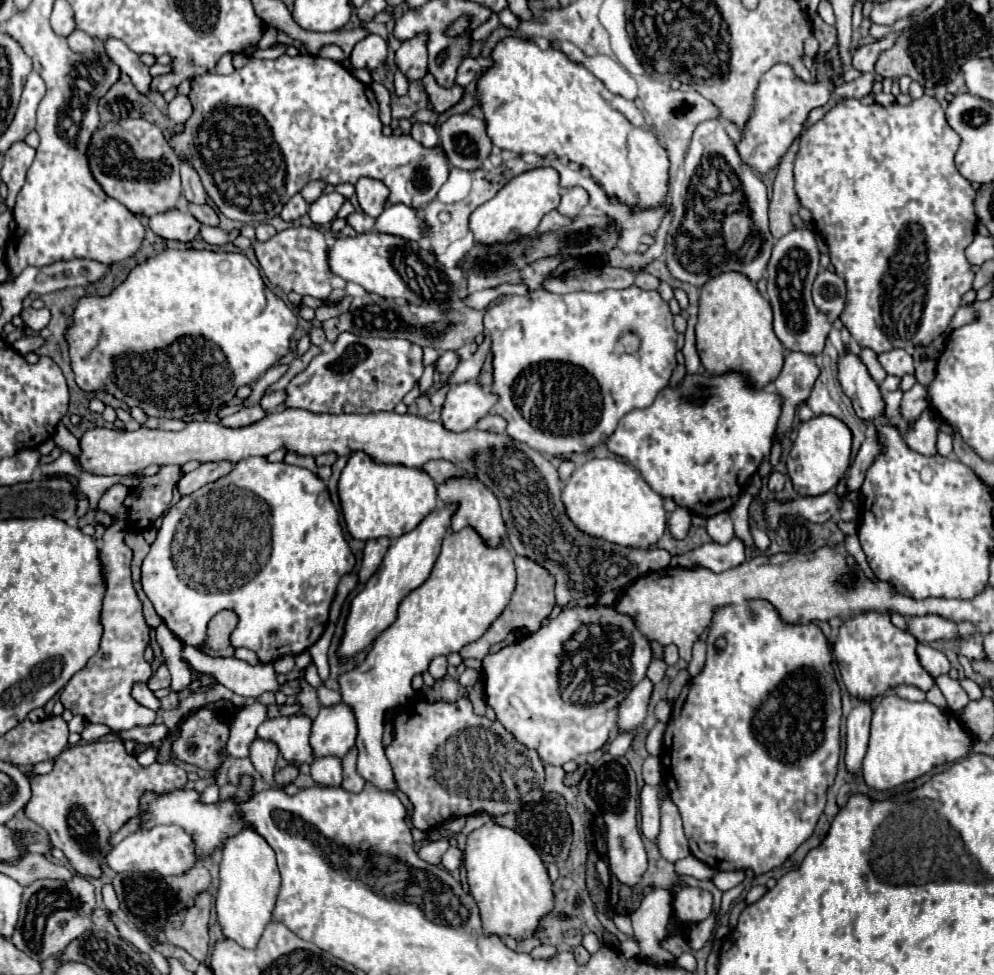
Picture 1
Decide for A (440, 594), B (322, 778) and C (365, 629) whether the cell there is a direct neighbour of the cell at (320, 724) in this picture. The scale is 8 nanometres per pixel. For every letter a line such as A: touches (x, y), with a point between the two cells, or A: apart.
A: touches (355, 719)
B: touches (329, 755)
C: apart

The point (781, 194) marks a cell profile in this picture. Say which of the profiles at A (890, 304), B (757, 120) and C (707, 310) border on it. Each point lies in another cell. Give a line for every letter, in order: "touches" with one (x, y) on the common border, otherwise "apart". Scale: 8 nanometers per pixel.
A: touches (793, 176)
B: touches (785, 154)
C: apart

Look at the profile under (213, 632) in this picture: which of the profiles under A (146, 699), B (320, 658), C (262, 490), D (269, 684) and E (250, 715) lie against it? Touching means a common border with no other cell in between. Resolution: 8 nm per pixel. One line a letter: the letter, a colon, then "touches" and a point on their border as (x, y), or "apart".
A: apart
B: apart
C: touches (230, 633)
D: touches (212, 655)
E: apart

